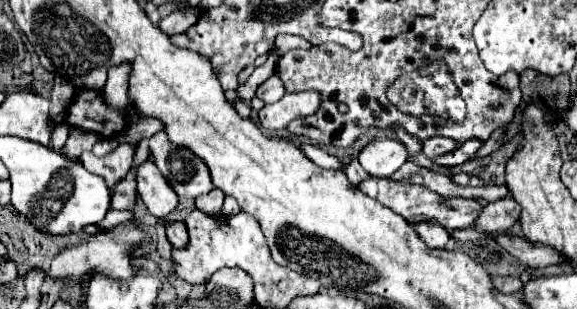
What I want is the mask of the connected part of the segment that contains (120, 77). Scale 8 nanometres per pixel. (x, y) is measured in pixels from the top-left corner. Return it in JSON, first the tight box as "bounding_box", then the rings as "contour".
{"bounding_box":[104,63,132,111],"contour":[[[122,63],[118,67],[108,69],[108,81],[104,85],[104,99],[110,107],[126,111],[130,105],[128,99],[128,77],[130,77],[132,67],[128,63]]]}

